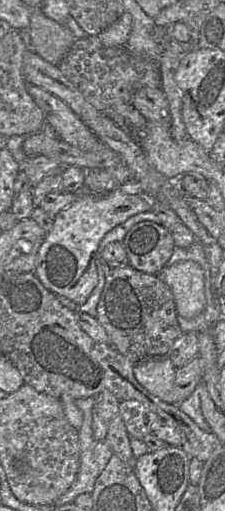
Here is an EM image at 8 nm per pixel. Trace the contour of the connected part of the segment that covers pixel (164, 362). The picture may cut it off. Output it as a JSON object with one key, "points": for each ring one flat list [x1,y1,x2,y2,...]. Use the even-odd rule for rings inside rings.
{"points":[[168,356,151,357,134,365,136,380,162,401,174,404,176,368]]}

